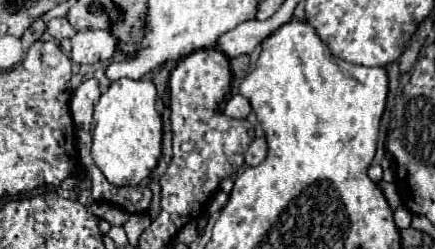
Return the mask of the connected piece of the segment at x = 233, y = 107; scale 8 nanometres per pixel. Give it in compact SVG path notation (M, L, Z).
M235 94L225 106L225 114L233 116L233 118L247 118L249 112L251 112L251 104L241 94Z

